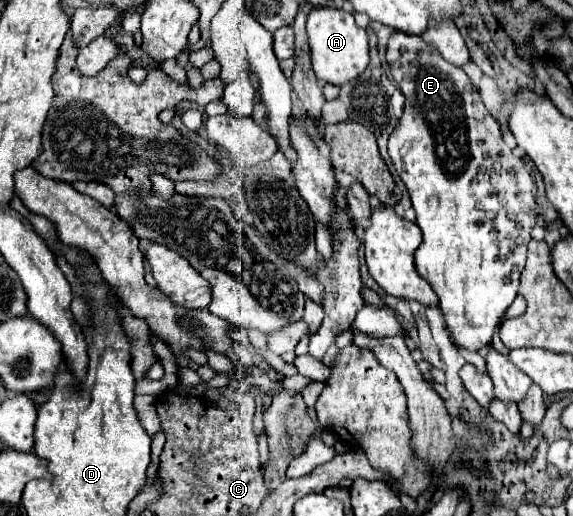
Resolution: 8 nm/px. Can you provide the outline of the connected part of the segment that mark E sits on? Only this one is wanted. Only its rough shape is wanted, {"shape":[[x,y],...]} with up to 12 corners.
{"shape":[[393,32],[389,156],[457,348],[517,296],[535,182],[469,76]]}

